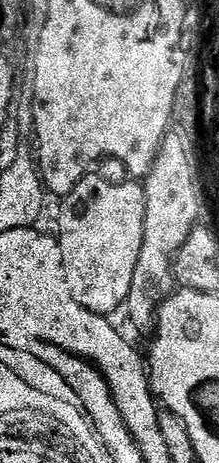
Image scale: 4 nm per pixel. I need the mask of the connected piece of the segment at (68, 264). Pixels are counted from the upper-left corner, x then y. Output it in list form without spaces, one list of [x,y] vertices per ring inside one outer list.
[[[91,172],[74,186],[71,194],[65,195],[62,211],[58,214],[56,237],[64,256],[64,268],[68,276],[68,288],[76,296],[76,304],[88,308],[88,312],[113,315],[113,310],[122,310],[128,292],[132,288],[132,272],[136,272],[136,260],[140,260],[140,248],[144,244],[144,216],[146,215],[146,191],[138,180],[109,182],[98,172]]]

